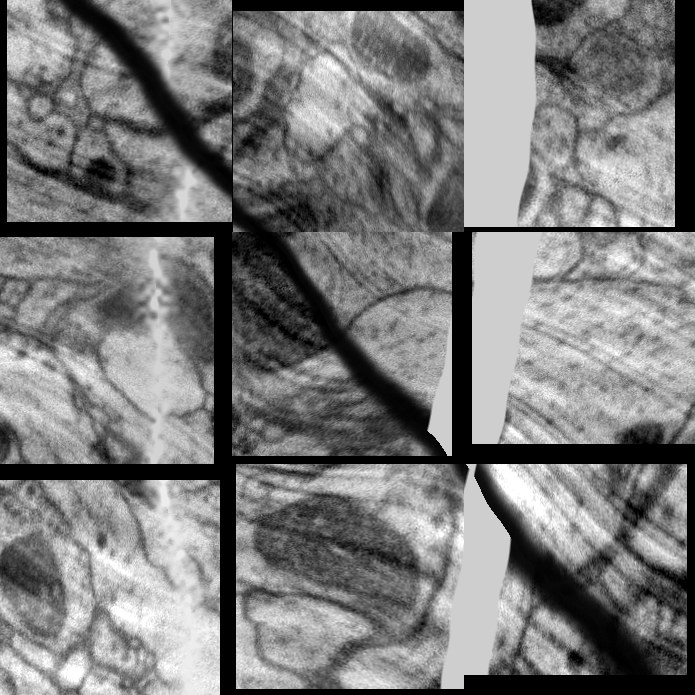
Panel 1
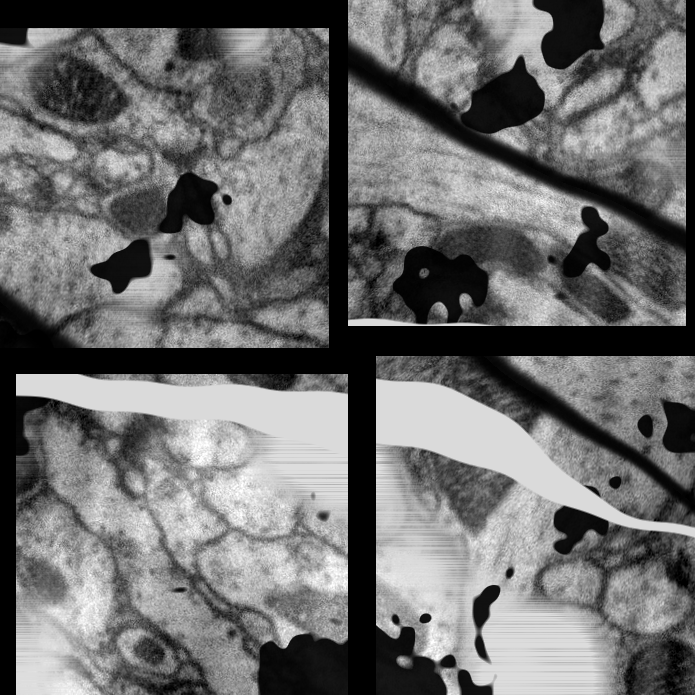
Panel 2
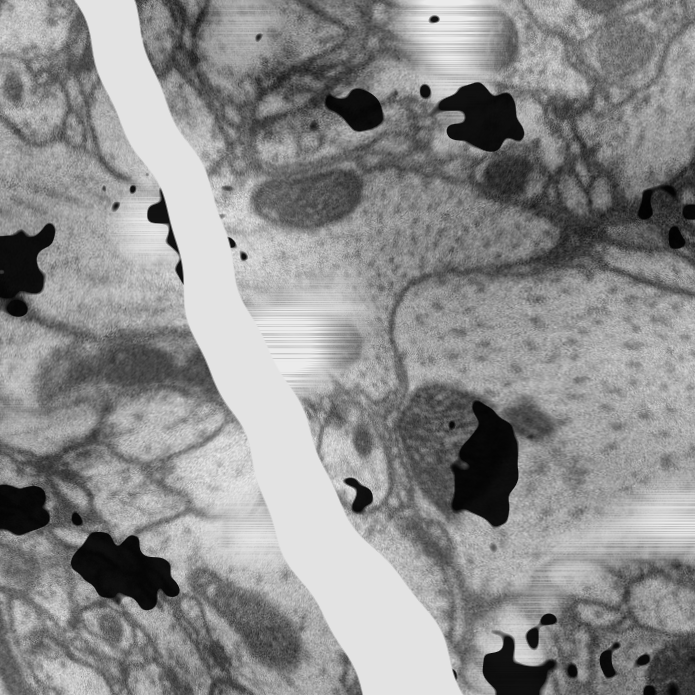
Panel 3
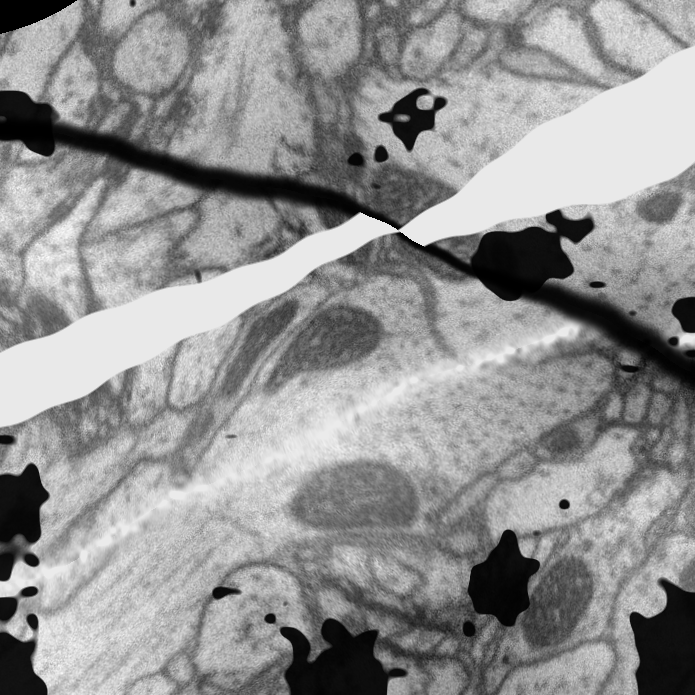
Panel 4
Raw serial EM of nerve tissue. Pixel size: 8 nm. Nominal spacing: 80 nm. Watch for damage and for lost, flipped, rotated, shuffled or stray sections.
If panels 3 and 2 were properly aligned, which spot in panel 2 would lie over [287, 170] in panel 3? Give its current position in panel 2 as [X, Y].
[601, 161]

